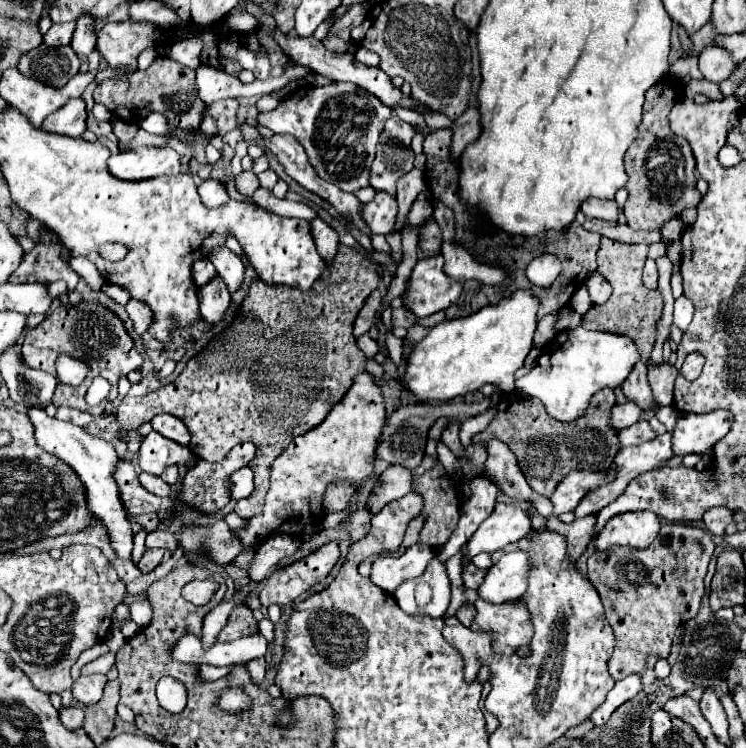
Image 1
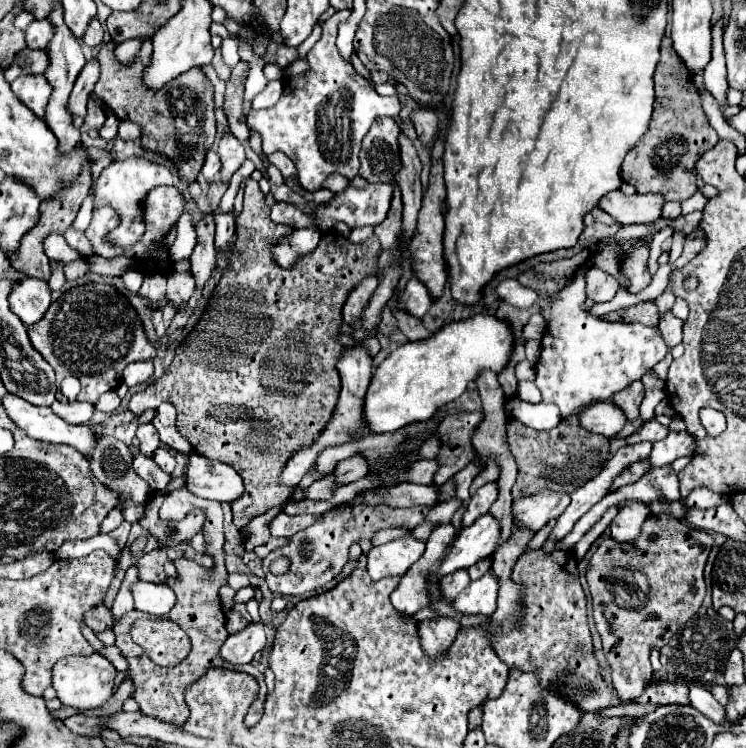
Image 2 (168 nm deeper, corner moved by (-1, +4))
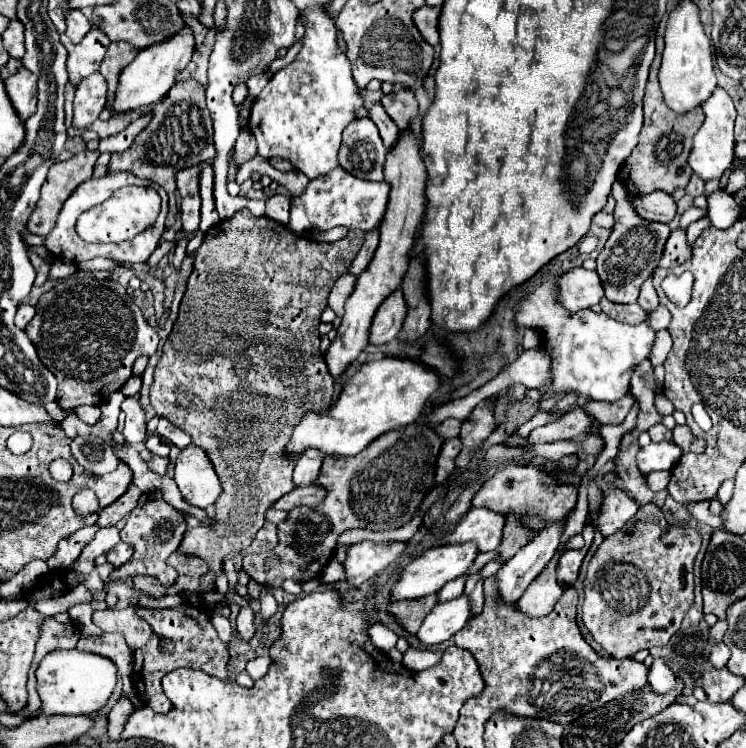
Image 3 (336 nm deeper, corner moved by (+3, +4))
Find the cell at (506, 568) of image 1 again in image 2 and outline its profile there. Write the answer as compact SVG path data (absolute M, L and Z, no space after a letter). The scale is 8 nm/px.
M488 571L480 579L472 581L456 599L454 607L462 611L462 615L490 615L496 609L496 595L498 595L498 577L494 571Z

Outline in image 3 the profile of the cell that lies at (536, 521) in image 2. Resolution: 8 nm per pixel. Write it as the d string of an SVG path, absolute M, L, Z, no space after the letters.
M470 509L462 521L452 525L440 535L440 545L474 543L478 553L494 551L502 541L504 515L490 509Z

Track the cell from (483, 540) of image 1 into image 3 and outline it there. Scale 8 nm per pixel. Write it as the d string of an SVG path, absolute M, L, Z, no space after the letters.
M464 543L464 545L448 545L448 547L434 547L424 551L420 557L412 559L402 571L398 581L390 589L390 601L406 601L406 599L420 599L426 595L434 595L440 591L442 585L448 581L460 577L476 559L476 549L474 543Z

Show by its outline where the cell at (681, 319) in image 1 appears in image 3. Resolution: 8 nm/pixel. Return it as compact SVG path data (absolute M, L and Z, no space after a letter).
M662 305L656 307L652 311L652 315L650 315L650 327L654 331L660 331L660 329L666 329L668 323L670 323L670 311L666 307L662 307Z

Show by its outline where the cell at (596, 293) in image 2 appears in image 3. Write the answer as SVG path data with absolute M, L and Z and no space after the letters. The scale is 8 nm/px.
M578 267L578 269L570 269L568 273L562 273L558 279L558 301L562 301L568 313L590 309L602 297L604 297L604 289L600 285L596 271Z

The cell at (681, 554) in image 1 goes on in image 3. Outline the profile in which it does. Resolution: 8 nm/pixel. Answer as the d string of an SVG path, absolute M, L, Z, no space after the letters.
M652 503L640 507L624 529L602 541L588 565L588 575L584 581L586 599L582 605L582 621L592 633L594 641L602 645L608 655L624 659L640 649L666 645L670 641L670 637L680 629L684 613L694 603L692 565L700 551L700 545L702 537L694 527L670 525L664 519L662 509Z

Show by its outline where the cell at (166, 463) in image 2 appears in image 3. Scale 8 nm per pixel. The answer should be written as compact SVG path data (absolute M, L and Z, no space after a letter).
M150 435L146 439L146 449L150 449L150 453L158 455L158 457L168 457L168 451L170 451L168 443L162 437L158 437L158 435Z

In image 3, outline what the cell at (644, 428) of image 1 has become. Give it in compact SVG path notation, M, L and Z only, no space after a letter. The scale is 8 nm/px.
M658 423L658 425L650 427L650 429L648 429L648 433L650 433L652 441L666 441L666 439L672 439L672 431L670 431L670 429L666 429L662 423Z

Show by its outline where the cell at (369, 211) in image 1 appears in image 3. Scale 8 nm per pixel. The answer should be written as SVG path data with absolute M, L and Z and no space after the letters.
M338 167L322 177L310 179L304 193L298 197L292 197L288 227L294 233L304 233L314 227L326 231L342 225L346 229L360 229L366 233L370 229L376 229L380 219L384 217L384 211L388 205L388 191L390 191L390 185L386 181L368 183L364 179L352 177L342 167Z

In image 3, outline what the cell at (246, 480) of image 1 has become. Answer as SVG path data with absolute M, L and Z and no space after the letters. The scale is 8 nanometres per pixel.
M190 443L178 455L174 469L176 469L174 479L188 505L206 509L208 505L216 503L218 495L222 493L222 487L204 449Z

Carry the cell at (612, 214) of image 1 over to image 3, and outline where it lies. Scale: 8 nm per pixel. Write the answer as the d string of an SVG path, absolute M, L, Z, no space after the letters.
M654 191L650 195L642 195L634 199L634 209L638 211L640 217L648 221L660 221L660 223L670 223L676 215L676 201L670 193Z

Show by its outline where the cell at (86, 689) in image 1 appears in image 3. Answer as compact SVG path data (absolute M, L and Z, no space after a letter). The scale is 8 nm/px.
M54 649L36 669L42 715L92 715L106 705L116 687L116 665L108 657L78 649Z

